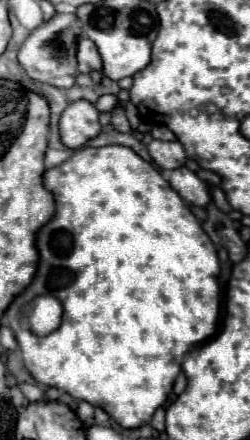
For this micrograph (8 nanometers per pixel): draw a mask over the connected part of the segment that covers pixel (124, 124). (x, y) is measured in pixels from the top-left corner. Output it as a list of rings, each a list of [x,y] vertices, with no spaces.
[[[118,106],[118,108],[112,112],[112,122],[110,122],[110,124],[112,124],[112,128],[118,130],[118,132],[130,132],[130,122],[128,122],[122,106]]]

